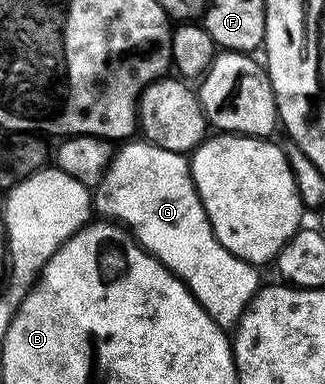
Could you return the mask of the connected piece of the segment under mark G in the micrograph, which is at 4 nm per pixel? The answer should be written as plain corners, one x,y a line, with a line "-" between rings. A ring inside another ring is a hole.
127,141
114,152
107,172
93,195
93,207
104,220
114,221
128,228
139,246
161,261
197,297
197,301
224,329
234,328
251,298
261,286
256,264
246,263
241,257
229,253
213,233
213,225
205,213
205,205
195,188
191,176
191,164
186,154
169,149
161,149
146,141

